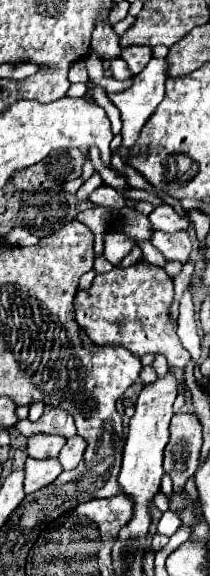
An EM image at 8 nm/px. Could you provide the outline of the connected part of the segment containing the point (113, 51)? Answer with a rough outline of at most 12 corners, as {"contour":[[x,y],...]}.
{"contour":[[99,16],[91,48],[109,62],[119,56],[109,16]]}

